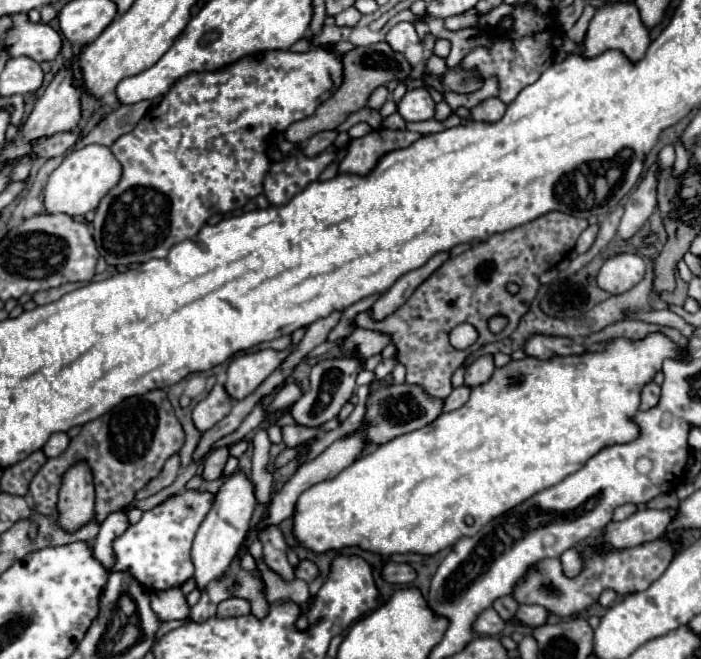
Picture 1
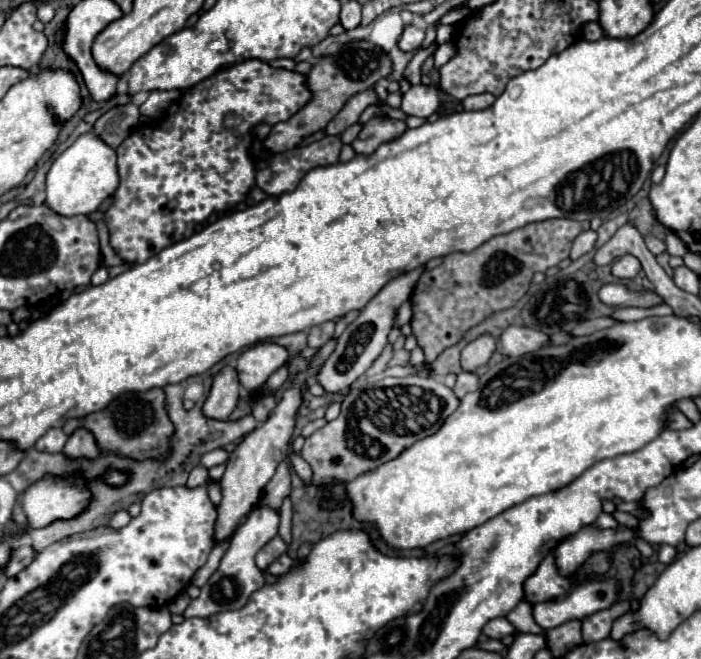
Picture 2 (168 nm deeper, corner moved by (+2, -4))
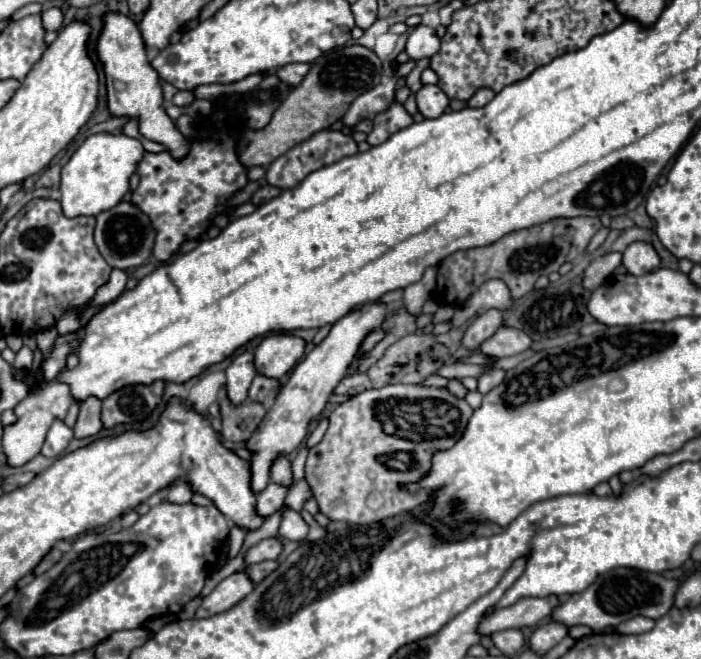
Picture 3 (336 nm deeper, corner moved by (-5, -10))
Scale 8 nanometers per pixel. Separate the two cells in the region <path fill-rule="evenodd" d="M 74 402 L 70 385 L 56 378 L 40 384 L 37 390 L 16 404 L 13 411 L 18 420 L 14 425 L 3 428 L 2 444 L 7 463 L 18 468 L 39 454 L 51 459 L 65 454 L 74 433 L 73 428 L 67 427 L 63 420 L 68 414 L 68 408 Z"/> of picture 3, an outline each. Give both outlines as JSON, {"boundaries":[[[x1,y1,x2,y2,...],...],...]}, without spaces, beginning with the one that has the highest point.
{"boundaries":[[[56,378,40,384,37,390,34,390,26,399,16,404,13,411,18,420,15,421,14,425,3,428,2,444,7,463,14,468,18,468,34,456,39,455,50,425,55,419,64,420,66,414,68,414,68,408,74,402,70,385]],[[55,419,46,432,40,454,46,458,58,458,68,451,72,438,74,438,73,428,67,427,63,420]]]}

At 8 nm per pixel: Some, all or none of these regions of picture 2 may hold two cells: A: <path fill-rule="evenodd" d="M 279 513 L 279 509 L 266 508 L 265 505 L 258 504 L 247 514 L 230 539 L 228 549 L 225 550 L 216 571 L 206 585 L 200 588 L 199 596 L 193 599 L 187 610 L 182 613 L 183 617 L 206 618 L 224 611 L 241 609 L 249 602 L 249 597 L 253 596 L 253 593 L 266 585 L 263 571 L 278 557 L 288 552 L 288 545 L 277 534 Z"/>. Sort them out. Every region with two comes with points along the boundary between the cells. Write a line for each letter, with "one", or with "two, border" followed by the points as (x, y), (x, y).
A: two, border (277, 534), (255, 555), (255, 564), (262, 571)

